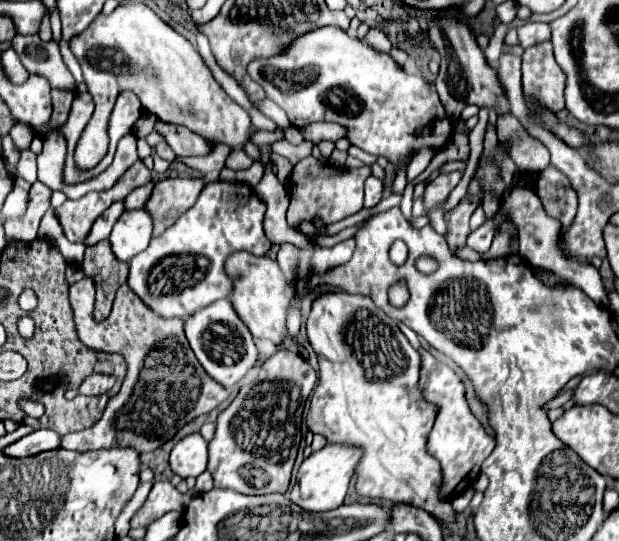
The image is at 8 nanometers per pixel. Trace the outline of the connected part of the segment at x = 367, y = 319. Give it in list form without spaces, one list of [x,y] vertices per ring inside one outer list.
[[[326,292],[326,294],[320,294],[314,302],[312,302],[312,310],[310,310],[310,316],[308,316],[308,340],[318,356],[318,364],[320,364],[320,370],[318,370],[318,386],[314,388],[312,392],[312,400],[310,400],[310,410],[308,410],[308,428],[314,432],[314,434],[322,434],[326,438],[328,444],[348,444],[348,446],[354,446],[354,448],[360,448],[362,450],[362,458],[360,458],[360,464],[356,466],[356,492],[360,496],[366,496],[366,498],[380,498],[380,500],[388,500],[392,504],[414,504],[446,522],[450,522],[454,518],[454,508],[450,506],[448,500],[440,500],[438,496],[438,482],[440,482],[440,466],[436,460],[432,460],[432,456],[426,454],[424,450],[424,444],[426,444],[426,436],[428,432],[432,430],[432,424],[434,424],[434,418],[436,418],[436,406],[428,400],[424,400],[420,388],[418,388],[418,372],[420,372],[420,354],[412,348],[412,344],[406,340],[406,336],[398,330],[396,326],[396,320],[392,320],[390,316],[386,316],[374,302],[370,296],[358,296],[358,294],[346,294],[346,292]]]

